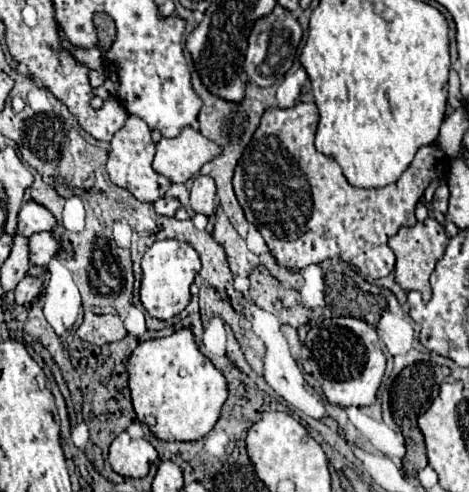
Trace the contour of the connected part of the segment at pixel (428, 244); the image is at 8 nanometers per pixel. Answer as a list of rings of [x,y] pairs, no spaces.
[[[428,217],[422,223],[416,223],[414,227],[404,227],[398,231],[398,235],[394,235],[388,241],[388,247],[394,251],[396,255],[396,269],[394,269],[394,277],[396,283],[404,289],[404,291],[420,291],[424,301],[428,301],[432,297],[432,289],[430,289],[430,273],[434,271],[434,265],[440,261],[440,257],[444,255],[448,245],[448,237],[444,233],[444,227]]]

